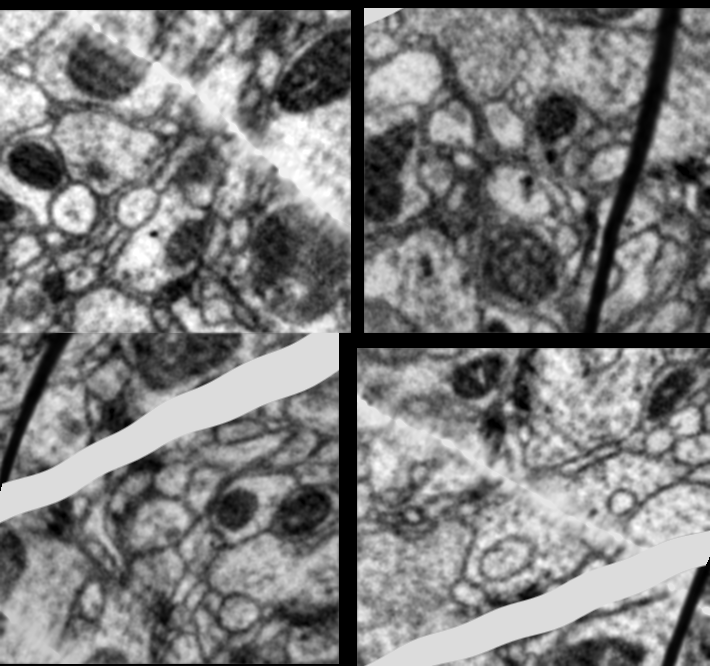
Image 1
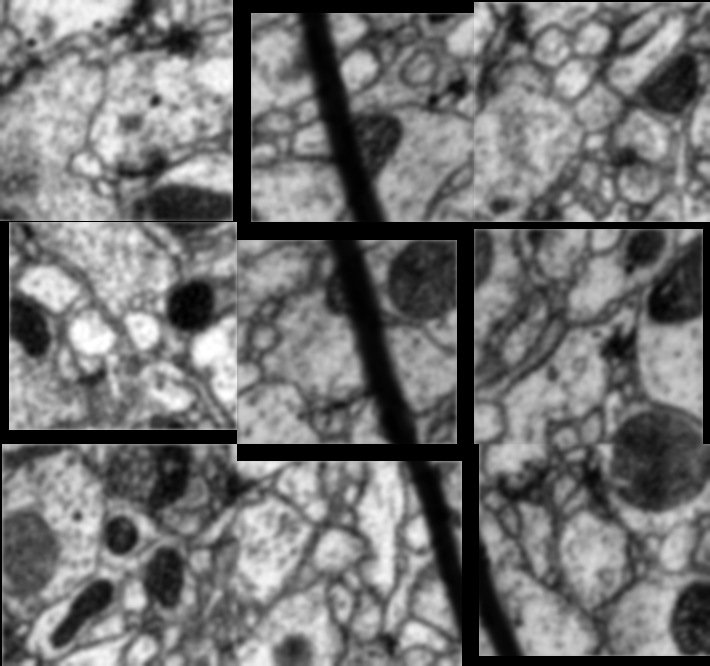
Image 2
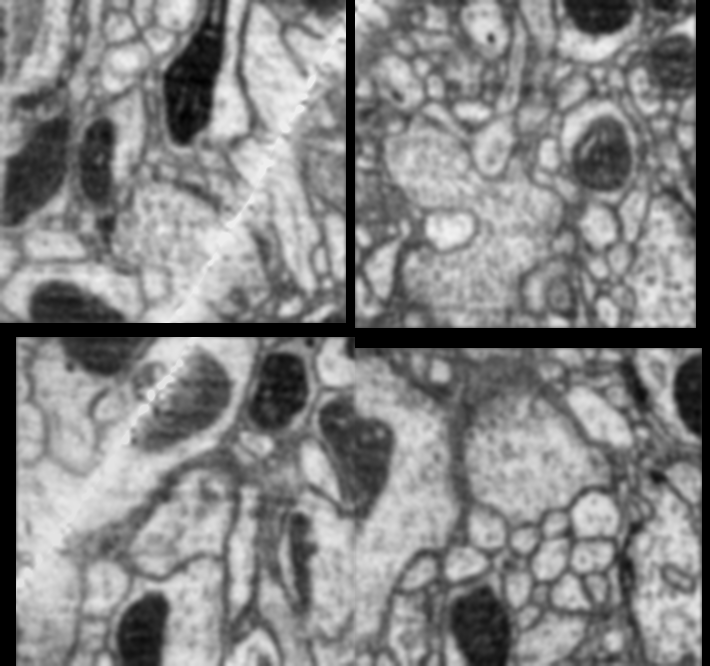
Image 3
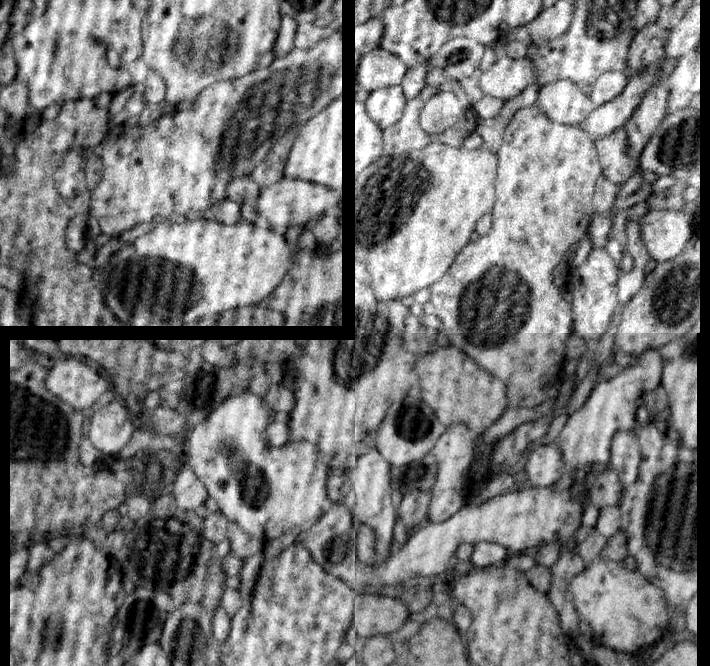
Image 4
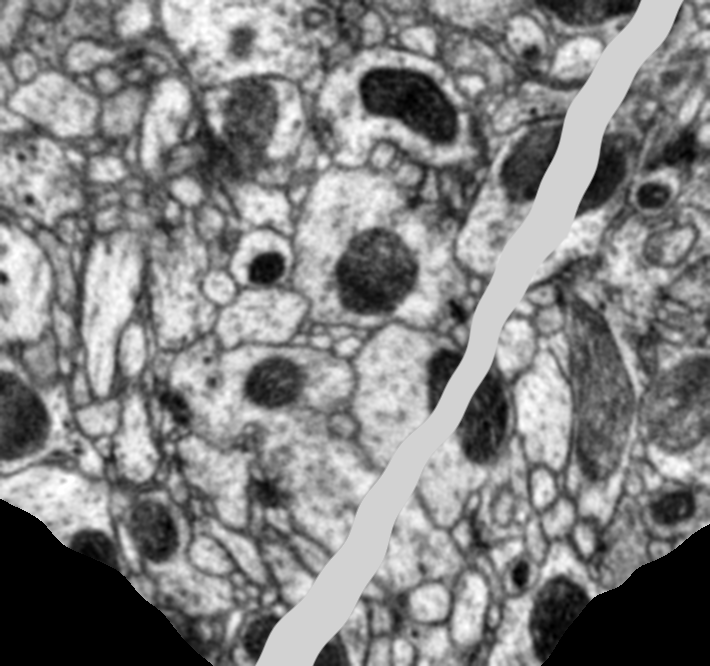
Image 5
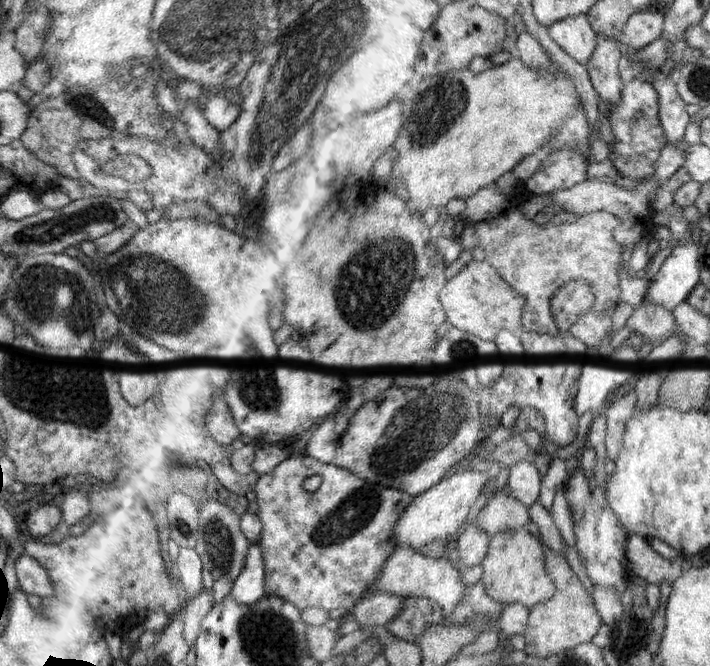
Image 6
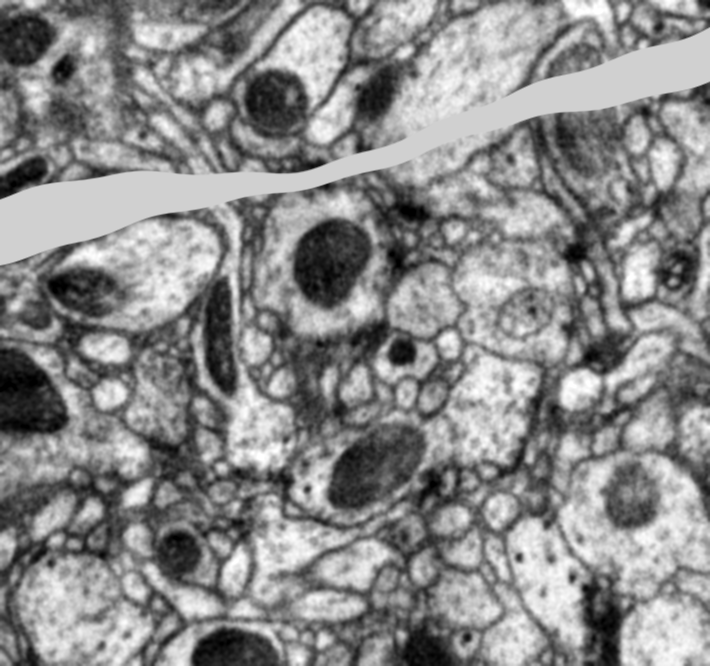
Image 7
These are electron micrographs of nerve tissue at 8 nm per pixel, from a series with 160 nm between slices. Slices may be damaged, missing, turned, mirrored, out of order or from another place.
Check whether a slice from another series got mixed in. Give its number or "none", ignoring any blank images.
3

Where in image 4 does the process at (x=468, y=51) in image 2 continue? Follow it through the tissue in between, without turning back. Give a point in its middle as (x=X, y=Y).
(x=507, y=78)

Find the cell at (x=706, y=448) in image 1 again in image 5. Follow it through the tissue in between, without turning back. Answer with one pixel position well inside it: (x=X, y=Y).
(x=558, y=520)

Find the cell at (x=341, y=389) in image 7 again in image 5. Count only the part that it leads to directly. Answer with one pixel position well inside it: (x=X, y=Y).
(x=269, y=208)

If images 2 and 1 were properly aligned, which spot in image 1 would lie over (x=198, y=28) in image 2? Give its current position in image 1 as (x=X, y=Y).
(x=544, y=476)

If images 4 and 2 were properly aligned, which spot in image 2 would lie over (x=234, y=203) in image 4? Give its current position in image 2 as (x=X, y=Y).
(x=278, y=145)

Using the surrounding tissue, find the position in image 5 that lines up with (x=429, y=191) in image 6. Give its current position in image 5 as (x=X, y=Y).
(x=394, y=356)

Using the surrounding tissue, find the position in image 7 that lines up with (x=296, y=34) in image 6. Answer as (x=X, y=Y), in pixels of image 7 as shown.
(x=216, y=19)

